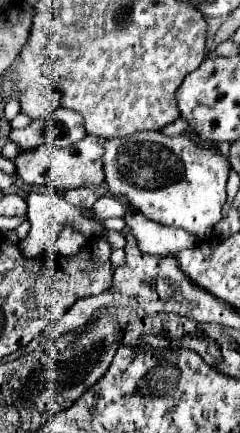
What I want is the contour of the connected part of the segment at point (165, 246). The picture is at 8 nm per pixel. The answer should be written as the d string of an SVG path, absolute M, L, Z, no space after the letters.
M128 209L124 215L124 221L128 223L132 235L136 237L136 243L142 251L154 253L154 255L172 255L186 247L194 247L198 239L194 235L188 235L184 229L176 227L164 227L156 221L146 219L142 213L136 213L134 209Z

